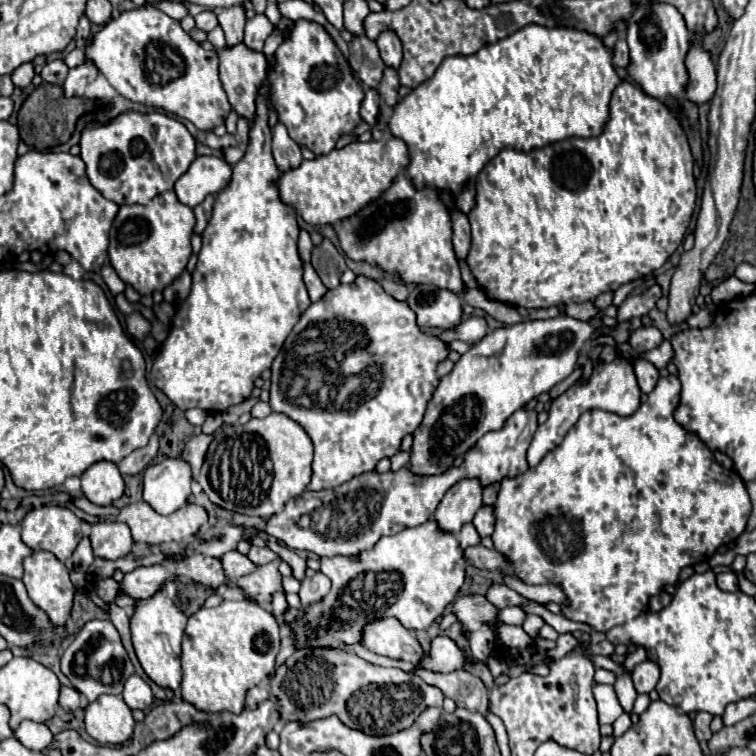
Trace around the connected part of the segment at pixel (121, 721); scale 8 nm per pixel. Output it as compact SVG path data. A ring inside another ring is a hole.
M100 696L86 706L86 732L100 744L124 744L132 738L134 718L124 698Z

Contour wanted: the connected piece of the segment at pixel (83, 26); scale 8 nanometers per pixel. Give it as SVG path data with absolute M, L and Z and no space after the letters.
M82 16L80 18L80 22L78 22L78 28L76 28L76 48L84 48L86 46L86 40L88 40L88 36L90 36L90 20L86 18L86 16Z

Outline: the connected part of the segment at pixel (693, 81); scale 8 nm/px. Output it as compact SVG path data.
M692 44L686 56L686 68L690 74L686 98L696 104L704 104L716 92L716 70L710 52L706 52L700 44Z

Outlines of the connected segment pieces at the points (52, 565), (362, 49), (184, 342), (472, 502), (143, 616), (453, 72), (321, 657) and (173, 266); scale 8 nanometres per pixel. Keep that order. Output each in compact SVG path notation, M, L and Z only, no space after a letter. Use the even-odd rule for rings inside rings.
M40 550L40 552L34 552L32 556L24 558L24 578L22 578L22 582L26 584L26 590L28 590L28 596L32 598L32 602L48 614L48 620L52 622L52 626L64 626L68 622L76 588L70 582L68 568L54 554L48 554L48 552Z
M352 36L348 42L348 62L354 68L354 72L360 76L364 86L376 88L382 72L384 72L384 62L378 54L378 46L374 40L368 36Z
M264 80L264 84L260 86L260 94L256 96L256 118L250 126L250 132L248 132L248 146L246 146L246 152L242 156L242 160L238 164L234 164L232 168L232 176L230 176L230 182L224 190L220 190L220 194L216 196L216 202L214 202L214 212L212 212L212 218L206 226L206 230L202 232L202 250L198 254L198 264L196 264L196 270L192 272L192 290L188 294L188 298L182 302L180 310L176 310L176 316L172 320L172 326L170 326L170 334L168 338L164 340L164 344L160 346L158 350L158 356L154 360L154 366L152 366L152 380L154 384L180 408L180 410L188 410L188 408L202 408L206 412L224 412L226 408L230 408L230 404L240 404L244 402L252 388L254 388L254 380L266 370L272 366L272 360L274 356L278 354L280 346L284 344L286 336L290 334L290 330L294 328L294 324L298 322L300 314L310 306L310 298L308 298L308 292L306 292L306 286L302 282L302 260L298 256L298 250L296 250L296 242L298 242L298 224L296 224L296 212L286 206L280 196L278 196L278 188L276 188L276 178L280 174L278 166L274 164L274 158L272 158L272 150L270 150L270 144L272 144L272 128L268 126L268 98L270 98L270 86L268 86L268 80Z
M460 480L454 484L440 506L436 508L432 520L440 526L440 530L458 534L462 524L472 522L476 510L482 506L482 486L478 480Z
M172 580L164 582L164 586L146 600L138 600L134 614L130 616L130 626L132 626L132 644L136 650L136 656L148 674L150 680L154 680L162 688L178 690L180 688L180 646L182 646L182 636L184 636L184 626L188 622L188 616L196 610L200 610L206 602L208 596L212 596L216 590L204 584L194 584L194 582L182 582L182 580Z
M528 24L496 44L482 46L476 54L444 58L430 80L422 82L398 100L390 112L388 128L392 136L404 140L408 146L410 160L406 174L416 190L438 190L440 200L450 210L454 230L452 240L458 258L466 258L470 250L470 224L468 216L454 208L454 196L476 178L490 156L502 148L530 152L532 148L542 148L564 138L590 138L602 134L608 120L608 102L618 82L620 78L612 64L612 52L596 36L572 28L544 28Z
M300 648L280 666L270 682L270 694L278 698L284 722L300 720L312 722L336 714L346 726L364 730L372 736L394 734L414 724L414 720L428 706L442 708L442 692L424 684L418 676L406 674L398 668L372 666L346 650L330 648ZM384 686L398 686L398 690L384 690Z
M174 190L158 194L144 206L120 206L120 212L110 228L110 264L120 276L120 280L134 286L138 294L152 294L154 290L164 290L188 264L188 258L192 254L192 228L194 212L176 198Z

